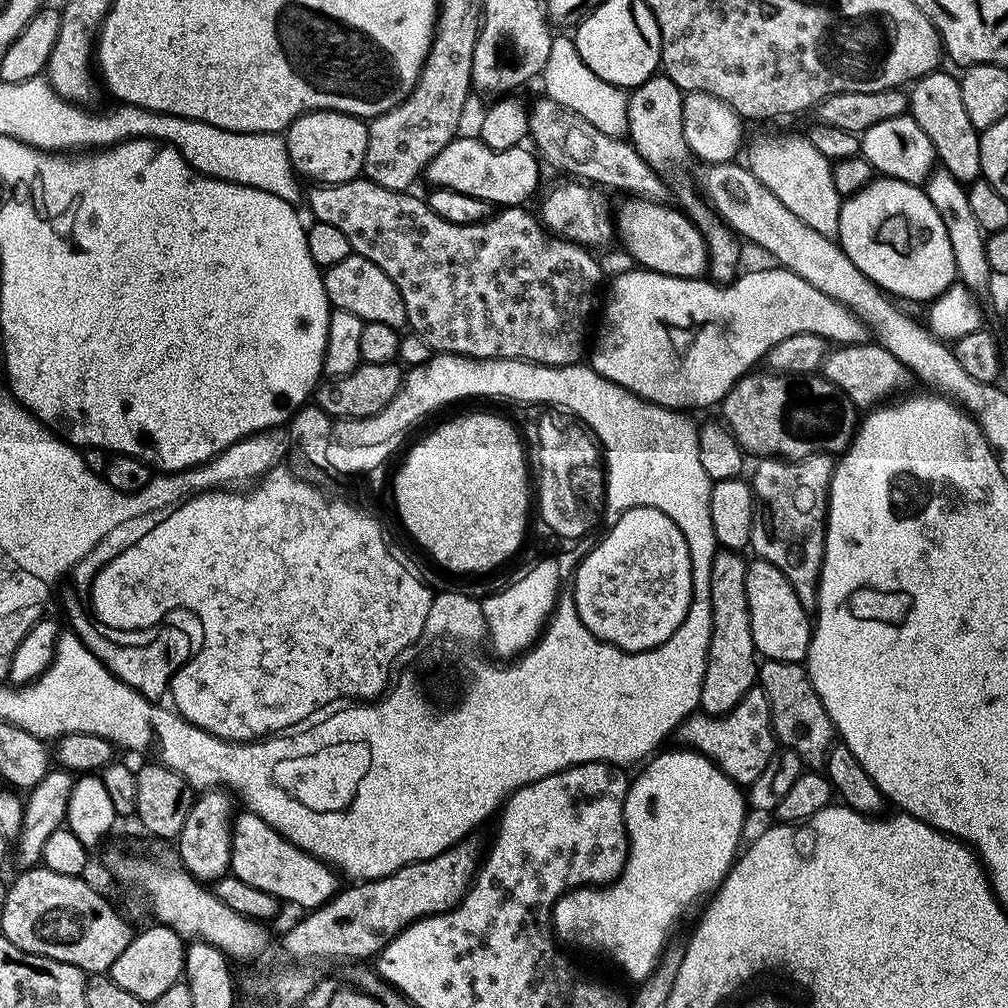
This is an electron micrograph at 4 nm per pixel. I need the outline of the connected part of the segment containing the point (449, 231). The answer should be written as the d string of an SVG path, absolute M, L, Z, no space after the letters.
M357 178L345 184L321 184L312 186L306 192L306 204L312 211L313 221L321 220L326 226L335 226L342 230L342 235L350 242L353 253L378 266L394 286L398 286L398 294L402 294L402 302L406 306L407 327L413 328L436 354L450 356L466 356L470 360L527 360L534 364L545 364L552 360L552 336L560 332L560 336L568 336L568 340L586 340L588 323L592 320L592 307L596 304L596 291L600 288L600 279L604 272L595 260L593 253L583 244L575 244L572 240L565 240L548 231L535 215L532 216L524 206L504 206L497 214L489 215L486 220L479 220L477 224L455 224L446 222L446 218L438 218L434 210L430 210L427 199L411 196L411 191L396 192L394 189L384 189L367 178Z

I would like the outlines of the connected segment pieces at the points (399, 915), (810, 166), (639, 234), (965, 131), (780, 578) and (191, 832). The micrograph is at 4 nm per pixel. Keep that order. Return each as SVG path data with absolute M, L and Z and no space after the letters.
M465 838L455 844L452 847L445 849L444 852L438 854L434 858L429 860L419 860L413 864L407 864L402 866L398 870L394 870L394 874L386 874L382 878L377 880L361 880L359 882L349 883L347 886L349 888L341 887L337 891L335 896L331 896L327 902L320 905L318 908L313 908L311 910L305 911L304 916L288 933L284 936L284 952L292 960L297 960L300 964L312 964L315 960L360 960L356 962L364 962L367 956L375 957L377 954L384 951L385 946L387 946L390 941L394 939L397 934L400 933L403 928L414 923L415 920L420 920L424 916L433 916L439 912L449 912L450 909L455 908L459 904L461 898L468 893L468 887L472 885L473 879L482 863L482 848L480 852L480 844L473 838Z
M803 135L772 136L769 140L760 140L753 146L748 160L746 159L746 167L754 174L754 178L758 178L758 182L762 182L762 186L766 186L766 190L770 190L770 194L774 194L774 198L778 198L778 202L782 202L782 206L786 206L786 210L790 210L790 214L798 214L798 218L802 218L806 226L829 238L839 233L842 197L835 189L833 165L814 148L808 138Z
M645 199L626 200L628 201L625 202L624 209L618 214L615 213L614 228L618 233L618 240L624 243L625 250L636 259L635 263L639 267L649 272L677 276L683 280L694 280L707 273L706 242L683 211Z
M944 71L927 72L911 85L910 114L914 122L922 126L926 138L930 138L939 167L944 168L954 178L958 178L960 184L967 186L982 176L980 132L966 114L959 79Z
M753 559L746 570L746 598L750 606L750 626L757 653L764 660L781 660L795 664L807 661L814 624L810 619L809 609L798 602L794 586L786 582L786 574L782 574L778 566L770 566L770 562Z
M204 790L193 799L190 814L182 826L174 847L180 851L178 860L195 880L215 882L232 866L232 822L234 819L233 797L224 790Z

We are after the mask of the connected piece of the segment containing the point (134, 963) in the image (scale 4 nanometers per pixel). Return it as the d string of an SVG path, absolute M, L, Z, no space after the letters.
M153 923L153 928L148 928L145 932L137 931L132 937L130 946L114 958L110 969L110 975L122 990L134 994L134 998L142 998L146 1002L151 1002L158 998L170 986L181 983L184 975L184 950L186 941L174 930L170 930L165 924Z

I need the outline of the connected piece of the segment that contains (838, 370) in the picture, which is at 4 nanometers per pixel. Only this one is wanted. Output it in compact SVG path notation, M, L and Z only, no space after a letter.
M865 342L836 346L833 349L833 352L831 349L825 355L822 374L835 388L845 392L857 409L872 410L881 402L891 401L900 394L895 392L902 391L910 381L908 367L898 362L898 358L894 358L894 354L890 354L890 350L886 350L881 344Z

